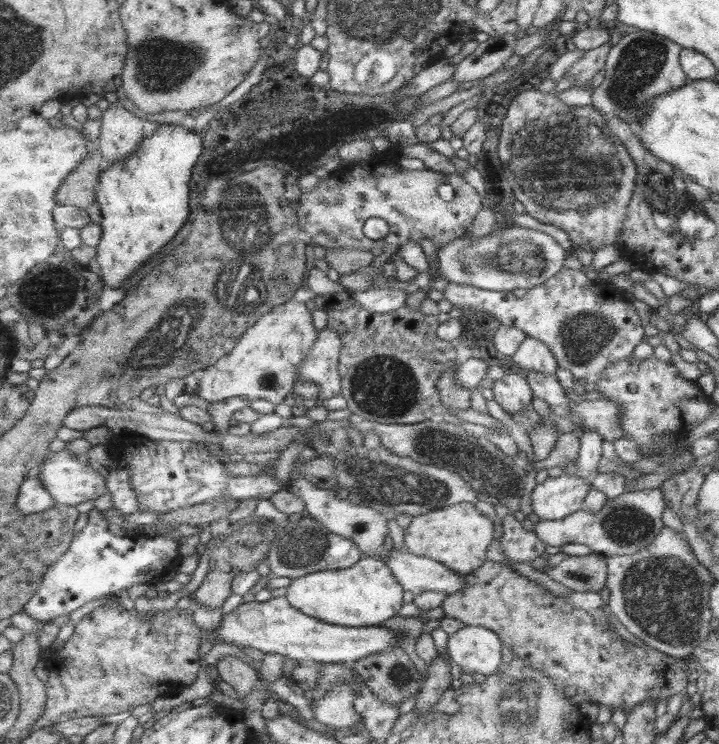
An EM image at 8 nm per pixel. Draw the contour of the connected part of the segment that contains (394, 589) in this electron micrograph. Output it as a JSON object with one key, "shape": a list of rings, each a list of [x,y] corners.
{"shape":[[[364,556],[354,567],[315,572],[293,579],[285,598],[296,610],[328,624],[375,627],[399,615],[403,604],[403,586],[378,558]]]}

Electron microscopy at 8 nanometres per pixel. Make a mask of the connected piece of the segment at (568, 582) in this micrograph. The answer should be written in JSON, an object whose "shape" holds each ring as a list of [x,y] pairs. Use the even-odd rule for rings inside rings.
{"shape":[[[594,553],[586,556],[567,556],[557,566],[539,572],[570,592],[599,594],[606,584],[605,559]]]}

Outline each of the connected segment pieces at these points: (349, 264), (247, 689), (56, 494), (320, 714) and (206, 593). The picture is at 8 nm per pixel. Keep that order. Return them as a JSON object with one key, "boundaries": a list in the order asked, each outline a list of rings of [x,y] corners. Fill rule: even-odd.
{"boundaries":[[[[327,248],[324,260],[341,275],[347,276],[371,266],[375,256],[371,251],[357,248]]],[[[223,656],[213,668],[218,678],[228,683],[240,696],[246,696],[259,684],[257,670],[236,656]]],[[[66,448],[58,452],[53,452],[43,466],[36,469],[39,480],[43,486],[49,490],[57,504],[61,503],[70,507],[77,506],[81,502],[93,502],[101,498],[107,491],[105,478],[99,474],[98,467],[92,463],[81,462],[73,452]]],[[[334,684],[330,692],[310,703],[314,719],[329,728],[351,728],[357,722],[364,722],[355,708],[358,693],[349,684]]],[[[223,570],[209,571],[198,590],[193,592],[192,596],[195,596],[202,606],[221,608],[223,602],[231,594],[234,594],[236,576],[237,574],[223,572]]]]}

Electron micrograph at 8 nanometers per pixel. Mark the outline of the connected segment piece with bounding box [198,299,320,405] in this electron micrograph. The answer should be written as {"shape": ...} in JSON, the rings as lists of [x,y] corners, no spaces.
{"shape":[[[291,299],[279,305],[247,329],[230,354],[204,368],[198,396],[209,403],[245,396],[249,401],[263,398],[275,405],[281,404],[283,398],[292,393],[299,368],[314,350],[319,334],[311,309],[305,303]]]}

